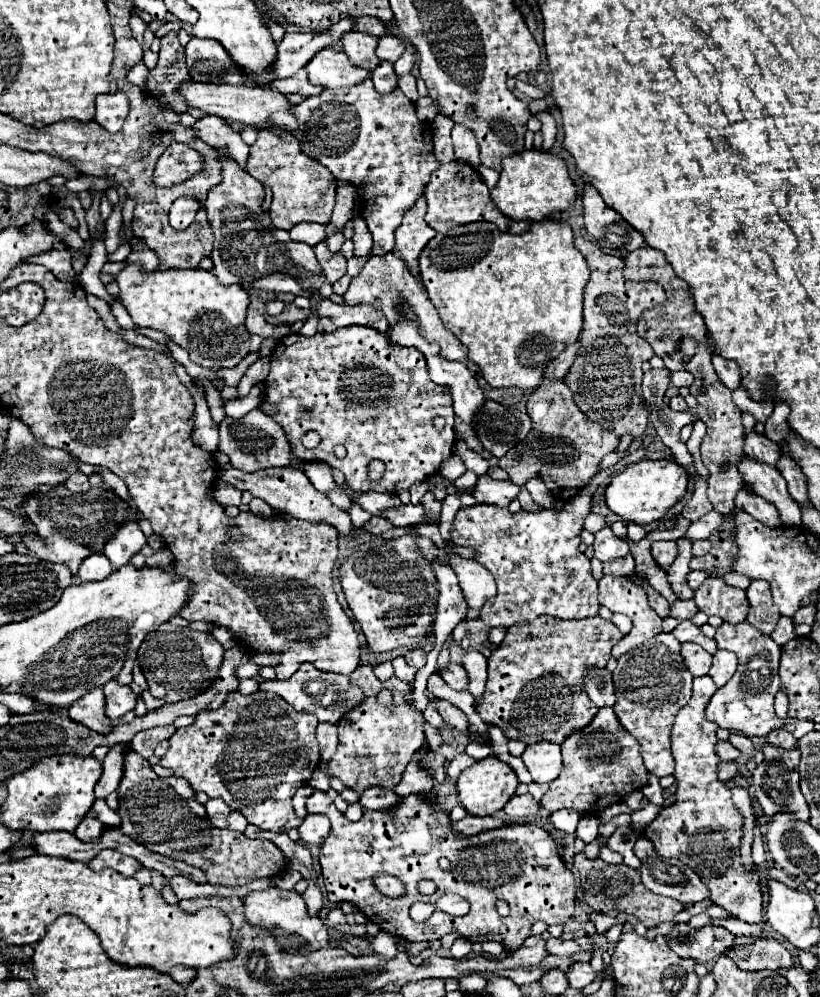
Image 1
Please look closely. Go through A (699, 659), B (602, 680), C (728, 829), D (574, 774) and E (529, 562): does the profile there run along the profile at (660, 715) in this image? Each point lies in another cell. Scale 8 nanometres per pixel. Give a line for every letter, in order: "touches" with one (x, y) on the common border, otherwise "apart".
A: touches (684, 661)
B: touches (614, 690)
C: touches (673, 724)
D: touches (634, 738)
E: apart

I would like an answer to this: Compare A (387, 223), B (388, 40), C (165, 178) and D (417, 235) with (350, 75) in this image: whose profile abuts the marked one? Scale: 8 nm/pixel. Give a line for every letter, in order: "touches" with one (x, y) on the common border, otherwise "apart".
A: touches (346, 86)
B: apart
C: apart
D: apart

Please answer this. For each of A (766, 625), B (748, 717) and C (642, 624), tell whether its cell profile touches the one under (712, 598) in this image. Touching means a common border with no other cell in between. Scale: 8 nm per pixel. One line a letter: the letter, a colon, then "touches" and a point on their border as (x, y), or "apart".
A: touches (748, 604)
B: touches (733, 624)
C: apart

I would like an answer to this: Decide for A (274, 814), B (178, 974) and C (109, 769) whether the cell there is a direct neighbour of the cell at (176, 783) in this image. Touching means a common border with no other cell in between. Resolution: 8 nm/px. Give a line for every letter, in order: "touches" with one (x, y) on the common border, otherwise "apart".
A: touches (186, 780)
B: apart
C: touches (122, 769)

